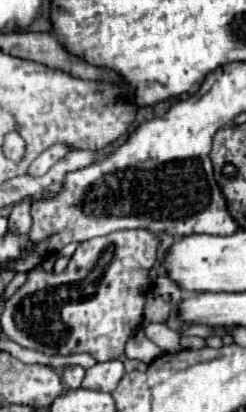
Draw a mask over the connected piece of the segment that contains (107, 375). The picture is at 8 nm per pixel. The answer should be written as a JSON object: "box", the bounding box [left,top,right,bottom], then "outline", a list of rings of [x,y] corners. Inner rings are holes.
{"box":[81,359,123,393],"outline":[[[119,359],[97,363],[85,371],[85,379],[81,383],[83,389],[93,389],[93,391],[107,391],[113,393],[119,379],[123,377],[123,363]]]}

